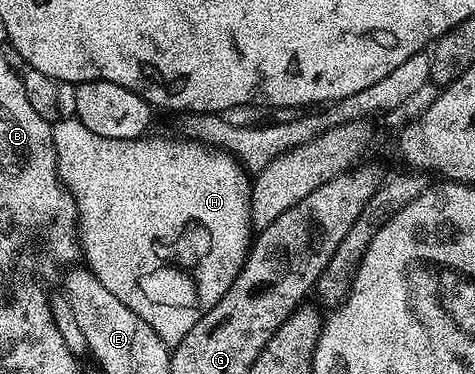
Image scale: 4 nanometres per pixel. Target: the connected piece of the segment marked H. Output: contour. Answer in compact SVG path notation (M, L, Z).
M76 119L62 120L55 120L50 130L54 144L54 162L58 168L58 178L74 199L76 240L80 246L81 256L84 258L85 268L94 273L96 279L100 279L100 283L104 287L108 287L108 291L112 291L112 295L116 295L116 299L120 299L120 303L124 303L124 307L128 307L144 323L148 323L148 327L152 327L152 331L156 331L156 335L160 335L160 339L167 347L179 345L184 339L184 335L188 335L188 331L192 331L192 327L196 327L196 323L200 323L203 315L212 307L216 307L216 303L222 298L224 291L228 291L228 287L232 287L232 283L238 272L241 271L242 264L246 261L246 255L250 251L252 244L250 186L252 181L247 170L229 153L218 148L210 148L208 145L198 144L195 141L185 139L168 141L164 137L153 137L153 135L136 139L108 139L104 135L96 135L92 131L88 131L88 127L84 127L84 123L80 123Z

